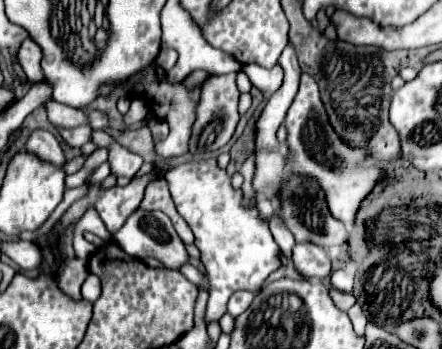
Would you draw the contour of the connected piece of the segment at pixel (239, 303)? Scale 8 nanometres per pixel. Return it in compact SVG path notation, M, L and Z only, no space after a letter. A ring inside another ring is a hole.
M238 290L238 292L234 292L234 294L230 296L230 300L228 300L228 312L230 312L232 316L242 314L242 312L250 306L252 298L254 298L254 292L248 292L248 290Z

